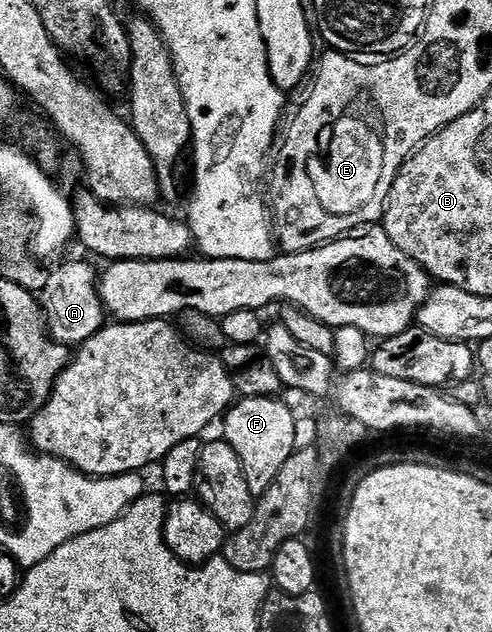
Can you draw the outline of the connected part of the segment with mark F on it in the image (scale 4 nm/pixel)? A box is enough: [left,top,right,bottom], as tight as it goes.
[223,397,297,495]

